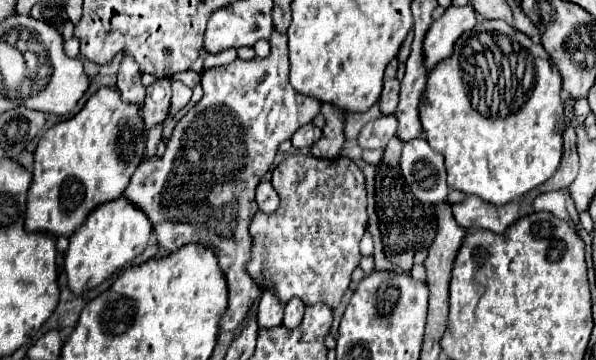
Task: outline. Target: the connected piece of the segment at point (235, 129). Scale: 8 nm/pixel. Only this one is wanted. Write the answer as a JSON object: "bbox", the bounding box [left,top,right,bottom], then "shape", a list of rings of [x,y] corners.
{"bbox":[123,32,321,332],"shape":[[[279,32],[271,34],[271,54],[267,58],[253,58],[249,62],[235,60],[231,64],[215,66],[205,70],[201,78],[205,92],[201,102],[193,110],[189,110],[183,120],[177,122],[165,156],[153,156],[141,162],[139,170],[135,170],[135,174],[131,176],[131,182],[123,196],[147,214],[157,236],[157,246],[163,248],[167,254],[179,250],[189,242],[203,244],[215,252],[229,290],[229,302],[221,318],[221,328],[227,332],[235,332],[241,328],[255,296],[261,294],[253,278],[245,272],[245,264],[251,256],[249,222],[257,212],[255,188],[265,172],[271,168],[277,146],[283,140],[289,140],[301,126],[309,124],[319,114],[321,102],[311,96],[301,96],[291,88],[287,36]]]}

